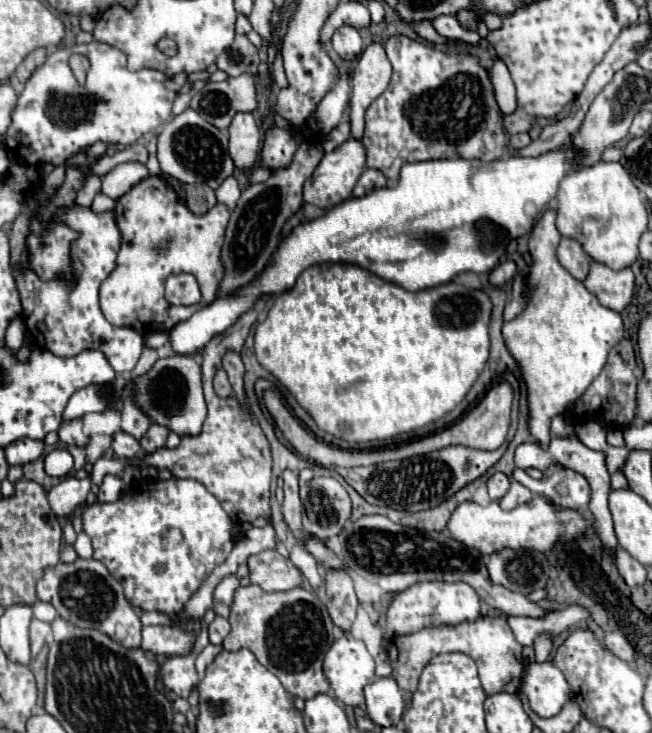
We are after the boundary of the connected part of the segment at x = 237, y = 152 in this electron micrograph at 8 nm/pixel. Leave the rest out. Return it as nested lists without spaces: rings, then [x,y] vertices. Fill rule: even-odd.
[[[240,114],[230,124],[230,146],[228,152],[236,164],[238,170],[250,170],[258,156],[262,146],[262,130],[254,122],[252,114]]]

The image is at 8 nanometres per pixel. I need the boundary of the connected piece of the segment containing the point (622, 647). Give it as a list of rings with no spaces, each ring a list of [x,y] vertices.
[[[610,632],[604,636],[604,646],[616,654],[620,660],[628,662],[630,666],[636,664],[636,650],[626,642],[626,636],[624,634],[618,634],[618,632]]]

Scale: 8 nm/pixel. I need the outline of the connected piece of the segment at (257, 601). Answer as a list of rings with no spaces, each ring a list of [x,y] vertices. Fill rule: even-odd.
[[[250,584],[236,590],[228,620],[232,630],[222,642],[224,650],[236,652],[248,648],[260,664],[280,678],[282,686],[290,694],[302,700],[308,700],[320,692],[330,692],[330,682],[322,670],[322,662],[332,646],[332,624],[314,592],[306,588],[264,592],[260,586]]]

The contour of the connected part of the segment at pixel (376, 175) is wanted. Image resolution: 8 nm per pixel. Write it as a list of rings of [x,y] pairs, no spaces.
[[[366,168],[360,176],[360,180],[356,182],[356,188],[354,188],[354,196],[364,196],[376,188],[382,188],[386,186],[386,178],[380,170],[374,170],[374,168]]]

